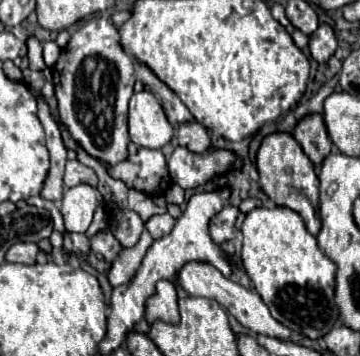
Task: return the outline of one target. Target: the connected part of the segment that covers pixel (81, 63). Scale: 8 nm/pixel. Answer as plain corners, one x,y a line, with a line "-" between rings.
93,17
71,35
53,67
53,83
59,119
71,139
75,139
85,153
109,167
125,161
125,157
129,157
127,103
133,95
135,75
133,59
119,45
119,33
111,19

